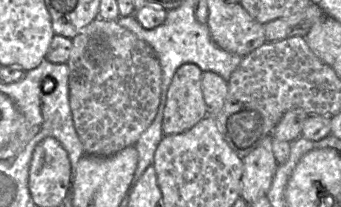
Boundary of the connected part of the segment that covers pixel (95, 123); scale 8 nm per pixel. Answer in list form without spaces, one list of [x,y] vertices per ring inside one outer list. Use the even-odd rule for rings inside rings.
[[[99,17],[85,26],[73,39],[69,66],[69,103],[74,126],[85,154],[109,157],[134,146],[154,120],[160,104],[162,71],[153,48],[118,24]]]

